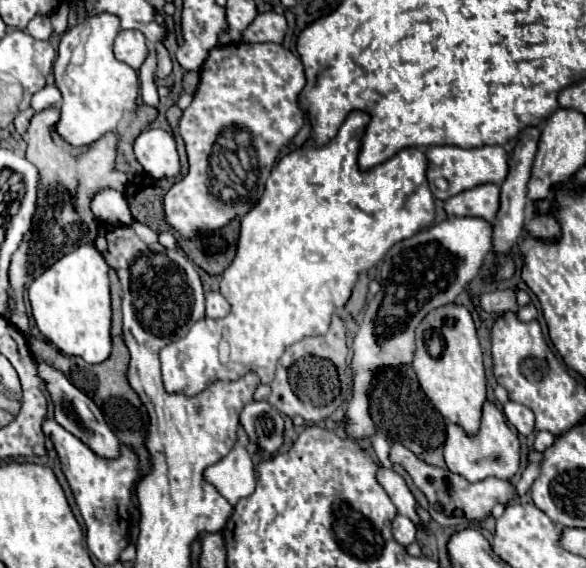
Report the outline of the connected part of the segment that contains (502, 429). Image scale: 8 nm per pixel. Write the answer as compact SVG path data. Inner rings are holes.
M486 401L482 407L482 421L476 435L468 435L456 423L450 423L446 429L448 437L444 443L444 461L448 471L462 475L470 483L482 481L486 477L510 479L520 467L520 439L518 433L506 423L504 413L494 401Z

